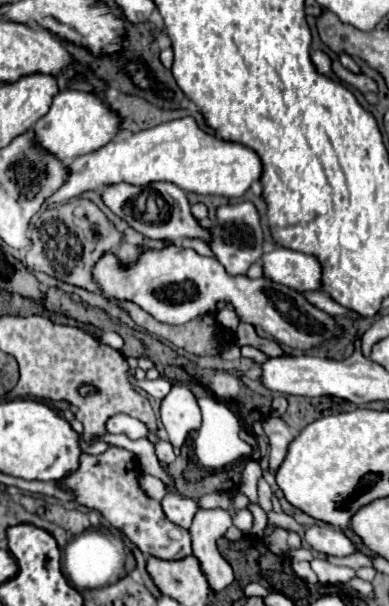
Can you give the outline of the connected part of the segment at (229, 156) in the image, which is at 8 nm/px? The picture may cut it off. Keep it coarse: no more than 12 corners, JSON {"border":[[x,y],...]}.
{"border":[[190,116],[124,134],[66,166],[46,208],[120,182],[240,198],[252,148]]}

